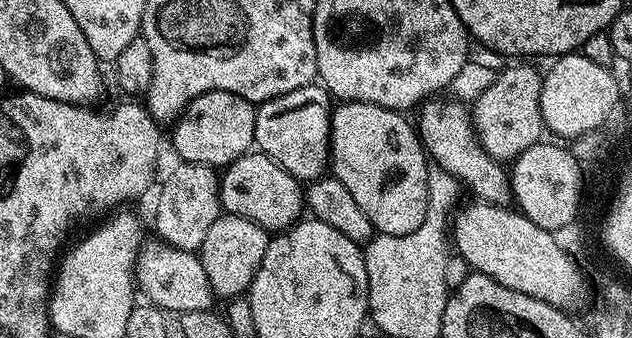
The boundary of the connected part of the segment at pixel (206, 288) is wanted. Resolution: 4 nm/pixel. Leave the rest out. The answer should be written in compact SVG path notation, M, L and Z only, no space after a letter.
M159 238L145 239L136 258L134 279L137 289L146 295L147 303L163 308L165 313L207 312L213 307L214 293L206 270L202 270L200 257L196 252L178 250Z

